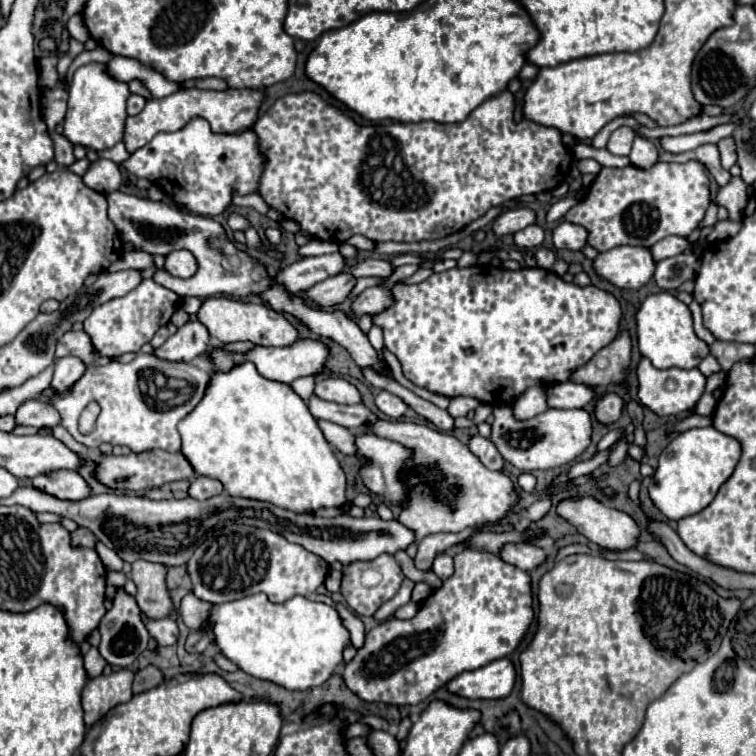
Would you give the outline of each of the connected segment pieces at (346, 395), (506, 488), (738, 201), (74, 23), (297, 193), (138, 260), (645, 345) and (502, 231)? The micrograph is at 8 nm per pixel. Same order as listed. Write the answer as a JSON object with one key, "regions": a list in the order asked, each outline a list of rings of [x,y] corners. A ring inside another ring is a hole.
{"regions":[[[[323,378],[315,384],[315,394],[323,400],[337,402],[337,404],[361,404],[363,398],[359,390],[341,378]]],[[[379,420],[379,424],[375,424],[375,428],[367,428],[367,432],[373,432],[381,438],[389,438],[411,448],[415,452],[413,460],[415,464],[425,466],[437,464],[447,476],[445,492],[449,494],[449,504],[439,504],[433,498],[433,490],[425,484],[419,484],[419,488],[413,488],[409,492],[409,502],[401,510],[399,522],[409,530],[413,530],[417,542],[435,532],[461,532],[469,526],[495,528],[515,508],[515,504],[521,498],[507,474],[485,468],[483,462],[469,450],[469,446],[449,432],[437,432],[429,426],[413,422],[387,422],[387,420]]],[[[733,176],[727,186],[719,188],[717,204],[729,210],[729,220],[741,220],[743,210],[749,200],[749,190],[751,188],[739,176]]],[[[81,14],[71,16],[71,18],[69,18],[69,22],[67,22],[67,28],[69,28],[69,34],[71,34],[75,40],[79,40],[79,42],[87,42],[91,36],[87,34],[87,30],[85,30],[85,26],[83,26],[83,20],[81,20],[81,18],[83,18]]],[[[503,90],[477,106],[463,122],[391,122],[361,128],[341,110],[325,104],[317,94],[287,94],[253,126],[261,156],[265,158],[259,194],[285,218],[297,220],[313,238],[337,244],[353,234],[363,234],[375,242],[441,240],[481,218],[493,206],[501,206],[511,198],[557,188],[571,170],[573,154],[567,154],[561,132],[531,124],[531,120],[515,124],[513,112],[515,98]]],[[[129,252],[123,254],[119,260],[115,260],[107,272],[117,272],[117,270],[127,270],[127,268],[137,268],[137,270],[145,270],[153,266],[153,258],[147,252]]],[[[659,292],[659,294],[647,296],[645,302],[641,304],[635,320],[637,320],[637,344],[639,344],[639,350],[641,350],[641,354],[645,358],[651,360],[651,364],[655,368],[673,368],[673,366],[687,368],[687,370],[697,368],[699,362],[709,354],[709,346],[703,344],[703,340],[699,340],[695,336],[695,332],[693,332],[693,318],[691,318],[689,308],[669,292]]],[[[515,208],[515,210],[507,210],[501,216],[497,216],[497,220],[493,222],[493,232],[497,236],[505,236],[505,234],[515,234],[519,230],[523,230],[525,226],[535,222],[535,212],[529,208]]]]}

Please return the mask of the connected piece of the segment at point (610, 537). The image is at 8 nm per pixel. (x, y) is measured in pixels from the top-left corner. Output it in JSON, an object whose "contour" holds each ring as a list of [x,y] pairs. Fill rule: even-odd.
{"contour":[[[575,498],[575,500],[563,500],[559,502],[557,506],[557,512],[559,516],[563,516],[565,520],[569,520],[577,530],[579,534],[583,534],[589,542],[605,548],[605,550],[631,550],[637,546],[639,542],[639,526],[637,522],[625,514],[625,512],[619,512],[615,508],[607,508],[605,504],[597,502],[595,498]]]}

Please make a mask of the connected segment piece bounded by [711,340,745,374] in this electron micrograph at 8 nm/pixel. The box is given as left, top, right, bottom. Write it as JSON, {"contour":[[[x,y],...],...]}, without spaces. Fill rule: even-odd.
{"contour":[[[717,340],[713,346],[711,346],[711,354],[719,360],[723,372],[727,374],[731,370],[731,366],[739,360],[745,358],[745,352],[743,352],[743,346],[741,344],[731,344],[731,342],[721,342]]]}

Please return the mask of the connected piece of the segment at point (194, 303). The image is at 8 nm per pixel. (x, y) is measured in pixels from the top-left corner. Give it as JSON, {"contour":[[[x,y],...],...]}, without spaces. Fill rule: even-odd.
{"contour":[[[197,297],[183,298],[183,306],[186,308],[186,312],[189,314],[190,321],[197,320],[197,312],[201,304],[202,304],[201,299]]]}

